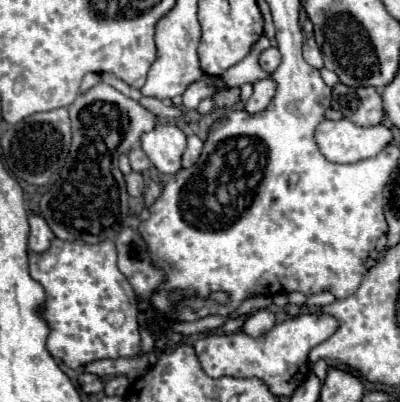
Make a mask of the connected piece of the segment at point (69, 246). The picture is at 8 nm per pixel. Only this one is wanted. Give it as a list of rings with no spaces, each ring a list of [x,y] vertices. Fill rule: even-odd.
[[[54,238],[52,248],[48,248],[44,256],[36,256],[36,252],[30,252],[28,260],[30,276],[40,282],[46,292],[40,316],[50,328],[50,344],[46,344],[46,348],[54,358],[62,360],[70,368],[80,368],[100,358],[132,358],[140,352],[140,330],[136,328],[136,294],[132,292],[126,276],[118,270],[116,248],[112,240],[104,240],[100,244],[76,244],[76,240],[72,242]]]

